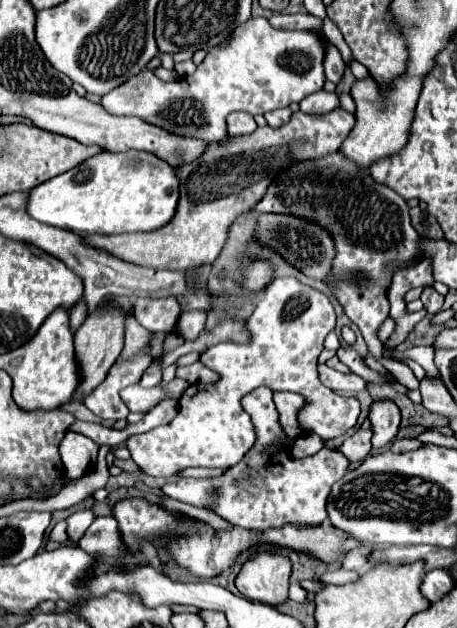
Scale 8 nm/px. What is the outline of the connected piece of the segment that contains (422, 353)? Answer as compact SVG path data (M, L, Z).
M413 347L413 349L405 351L405 353L397 353L397 349L393 349L393 355L399 357L399 359L411 357L411 359L417 361L431 377L437 377L437 375L439 375L439 371L437 371L437 367L435 367L435 363L433 363L433 347Z

